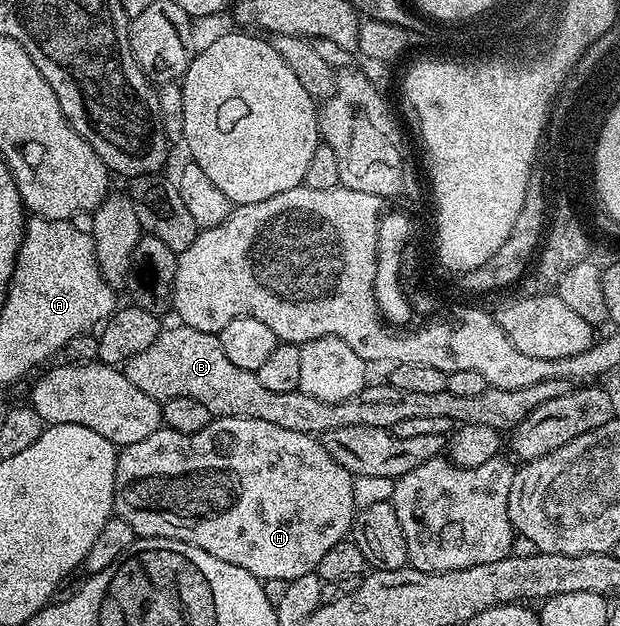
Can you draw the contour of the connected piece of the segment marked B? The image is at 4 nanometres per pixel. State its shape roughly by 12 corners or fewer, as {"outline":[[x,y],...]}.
{"outline":[[167,326],[125,363],[159,401],[315,437],[415,417],[510,433],[567,379],[479,395],[389,381],[329,403],[272,393],[217,335]]}

